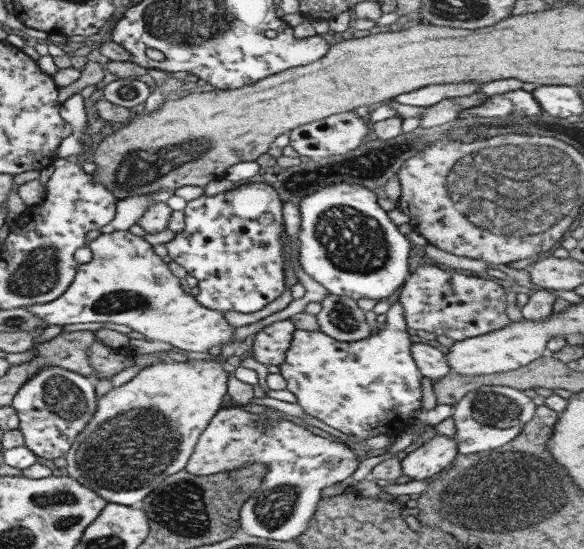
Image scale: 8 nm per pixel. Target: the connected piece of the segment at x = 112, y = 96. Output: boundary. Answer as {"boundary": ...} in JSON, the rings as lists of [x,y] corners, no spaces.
{"boundary":[[[122,78],[105,86],[103,98],[117,106],[138,110],[150,95],[151,87],[142,79]]]}

